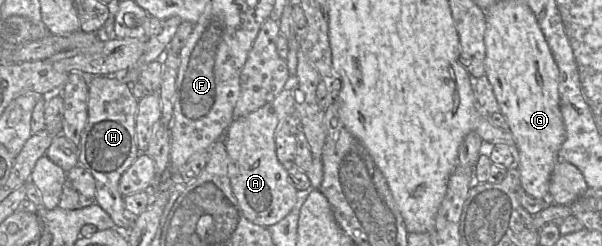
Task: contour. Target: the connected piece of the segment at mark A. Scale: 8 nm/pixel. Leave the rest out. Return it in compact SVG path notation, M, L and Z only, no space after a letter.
M290 75L282 91L268 104L234 120L224 143L231 163L230 183L233 195L246 219L263 227L276 224L286 217L296 204L298 190L289 179L288 171L276 155L275 134L282 121L295 112L295 92L298 78Z

